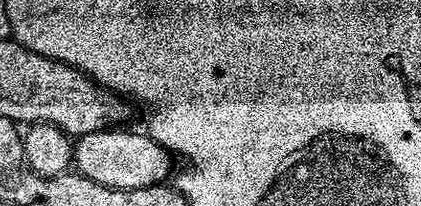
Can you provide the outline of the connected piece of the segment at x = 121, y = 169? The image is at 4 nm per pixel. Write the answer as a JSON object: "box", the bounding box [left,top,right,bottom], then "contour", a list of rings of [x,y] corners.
{"box":[73,128,172,188],"contour":[[[108,128],[82,135],[73,146],[74,169],[97,184],[105,184],[105,188],[149,188],[166,183],[172,155],[154,142],[150,134],[134,134],[123,129],[127,128]]]}

